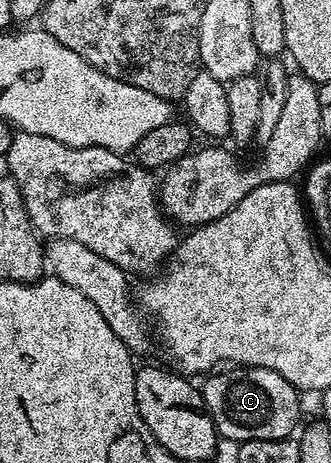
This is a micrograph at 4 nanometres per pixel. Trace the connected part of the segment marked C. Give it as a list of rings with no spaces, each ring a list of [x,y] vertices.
[[[233,366],[228,370],[214,371],[206,380],[209,381],[203,384],[204,411],[213,419],[218,437],[225,439],[226,436],[232,442],[283,440],[298,431],[297,415],[301,412],[301,404],[297,401],[299,392],[291,382],[287,382],[287,378],[266,368]]]

